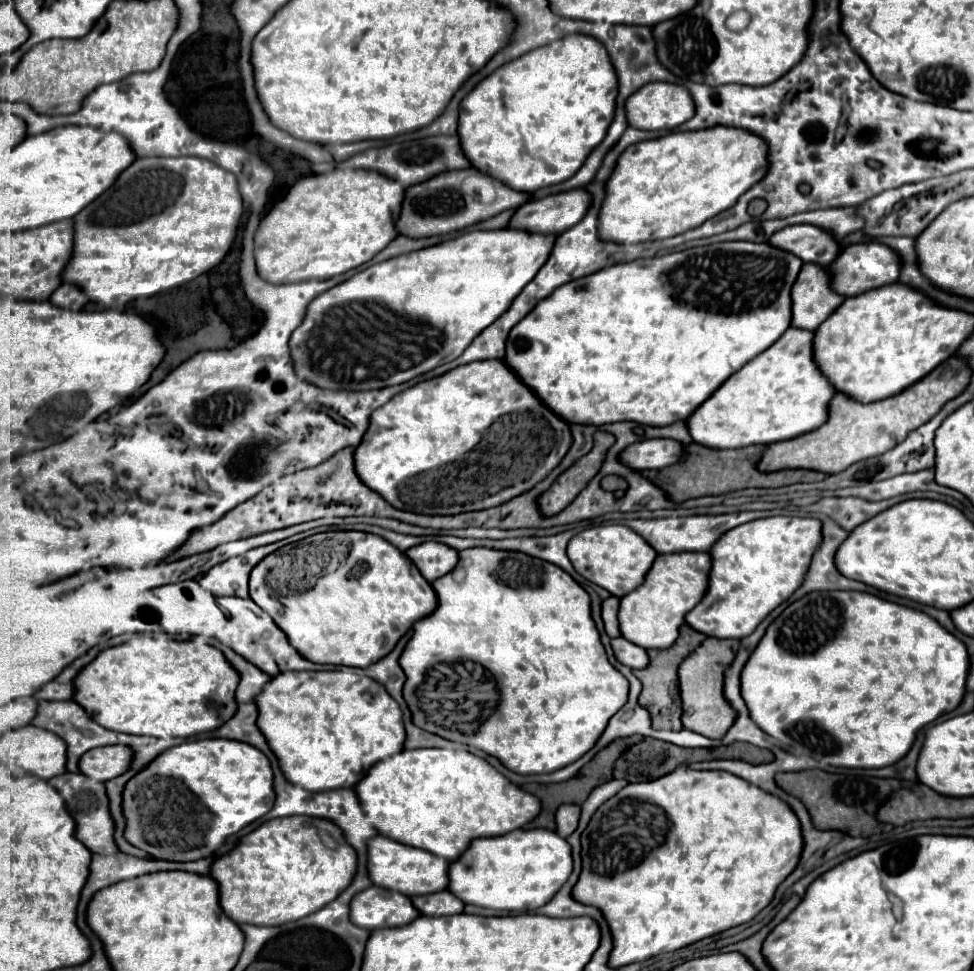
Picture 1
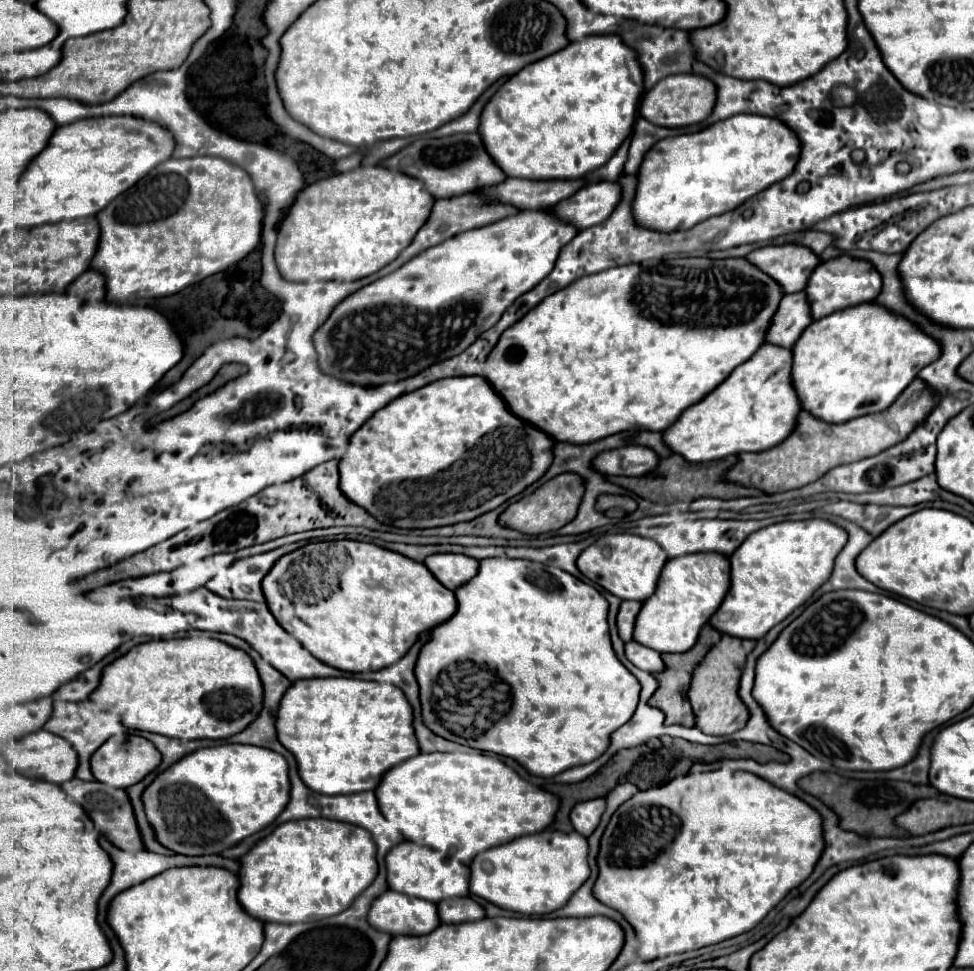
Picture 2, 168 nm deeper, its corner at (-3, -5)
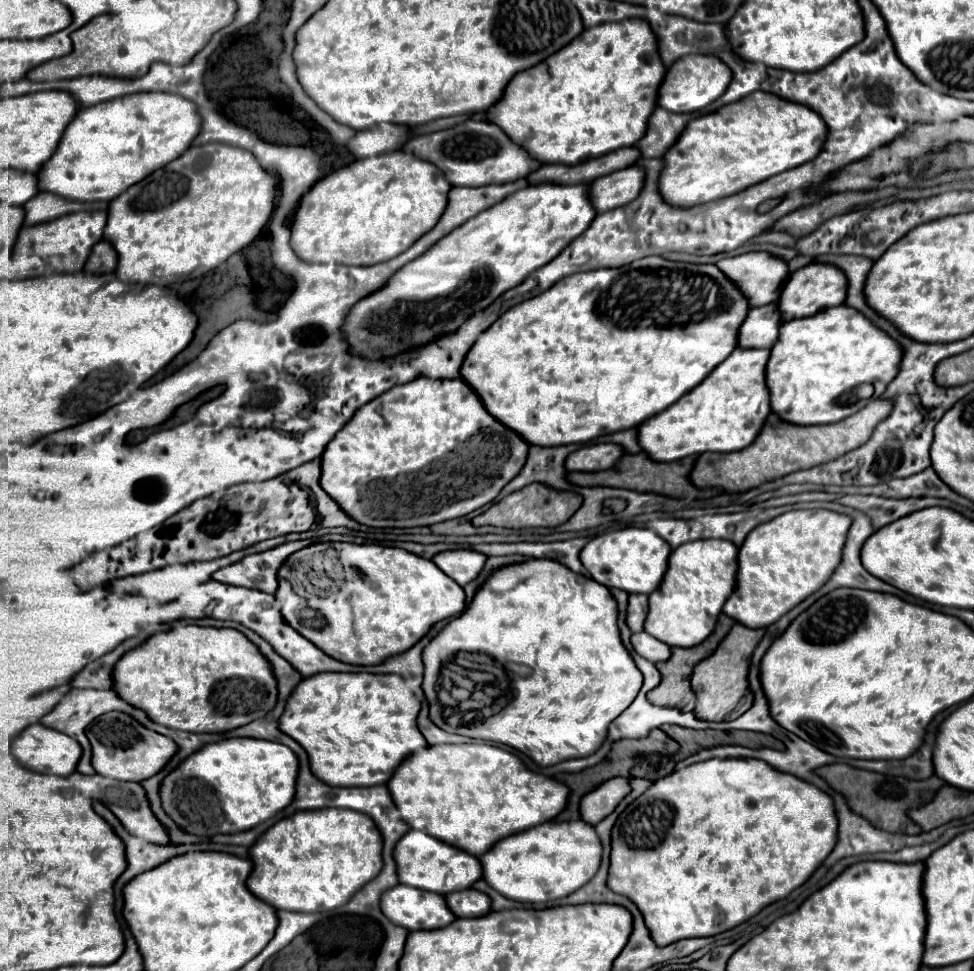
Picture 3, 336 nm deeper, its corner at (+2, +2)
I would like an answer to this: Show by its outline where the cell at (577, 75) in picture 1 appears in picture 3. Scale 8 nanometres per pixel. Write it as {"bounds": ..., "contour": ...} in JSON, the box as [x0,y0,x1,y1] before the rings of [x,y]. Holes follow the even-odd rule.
{"bounds":[488,18,666,164],"contour":[[[628,18],[622,22],[606,22],[586,28],[580,38],[572,40],[560,52],[548,56],[538,66],[516,74],[500,102],[488,110],[488,120],[504,128],[516,144],[524,146],[532,158],[538,158],[544,164],[580,164],[588,158],[634,146],[644,136],[648,116],[658,104],[656,96],[664,74],[666,66],[658,54],[656,34],[648,28],[648,20]]]}

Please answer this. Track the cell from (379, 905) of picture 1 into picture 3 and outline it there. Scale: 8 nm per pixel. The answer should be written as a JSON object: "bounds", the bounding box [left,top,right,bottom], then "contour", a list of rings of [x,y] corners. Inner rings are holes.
{"bounds":[382,884,456,930],"contour":[[[398,884],[382,894],[382,912],[398,926],[408,930],[432,930],[448,926],[456,916],[448,912],[444,896]]]}

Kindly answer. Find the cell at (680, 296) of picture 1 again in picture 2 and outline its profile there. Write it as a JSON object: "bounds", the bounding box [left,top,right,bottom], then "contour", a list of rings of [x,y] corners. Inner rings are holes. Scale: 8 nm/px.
{"bounds":[483,257,783,443],"contour":[[[677,257],[677,259],[663,259],[663,261],[645,261],[645,263],[629,263],[625,267],[613,267],[609,271],[601,271],[595,275],[585,275],[571,283],[569,287],[549,295],[539,303],[533,311],[529,311],[521,321],[501,335],[499,343],[487,357],[487,365],[483,375],[493,381],[495,391],[507,401],[509,409],[515,415],[523,417],[529,423],[537,423],[539,429],[549,433],[555,441],[567,443],[591,443],[603,437],[609,437],[617,431],[637,429],[637,431],[665,431],[669,429],[681,413],[699,403],[705,395],[709,395],[715,387],[719,387],[735,367],[751,359],[761,345],[765,345],[765,335],[769,331],[769,321],[783,299],[781,285],[775,279],[769,279],[759,267],[753,267],[745,257],[729,257],[729,259],[709,259],[709,257]]]}

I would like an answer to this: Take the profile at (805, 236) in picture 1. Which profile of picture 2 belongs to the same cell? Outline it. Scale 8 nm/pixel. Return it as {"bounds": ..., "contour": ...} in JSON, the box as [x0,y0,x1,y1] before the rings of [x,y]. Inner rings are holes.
{"bounds":[747,243,821,293],"contour":[[[801,243],[759,247],[747,257],[761,271],[777,279],[777,283],[783,287],[783,293],[795,293],[805,289],[809,275],[821,263],[819,255],[815,255],[809,247]]]}

